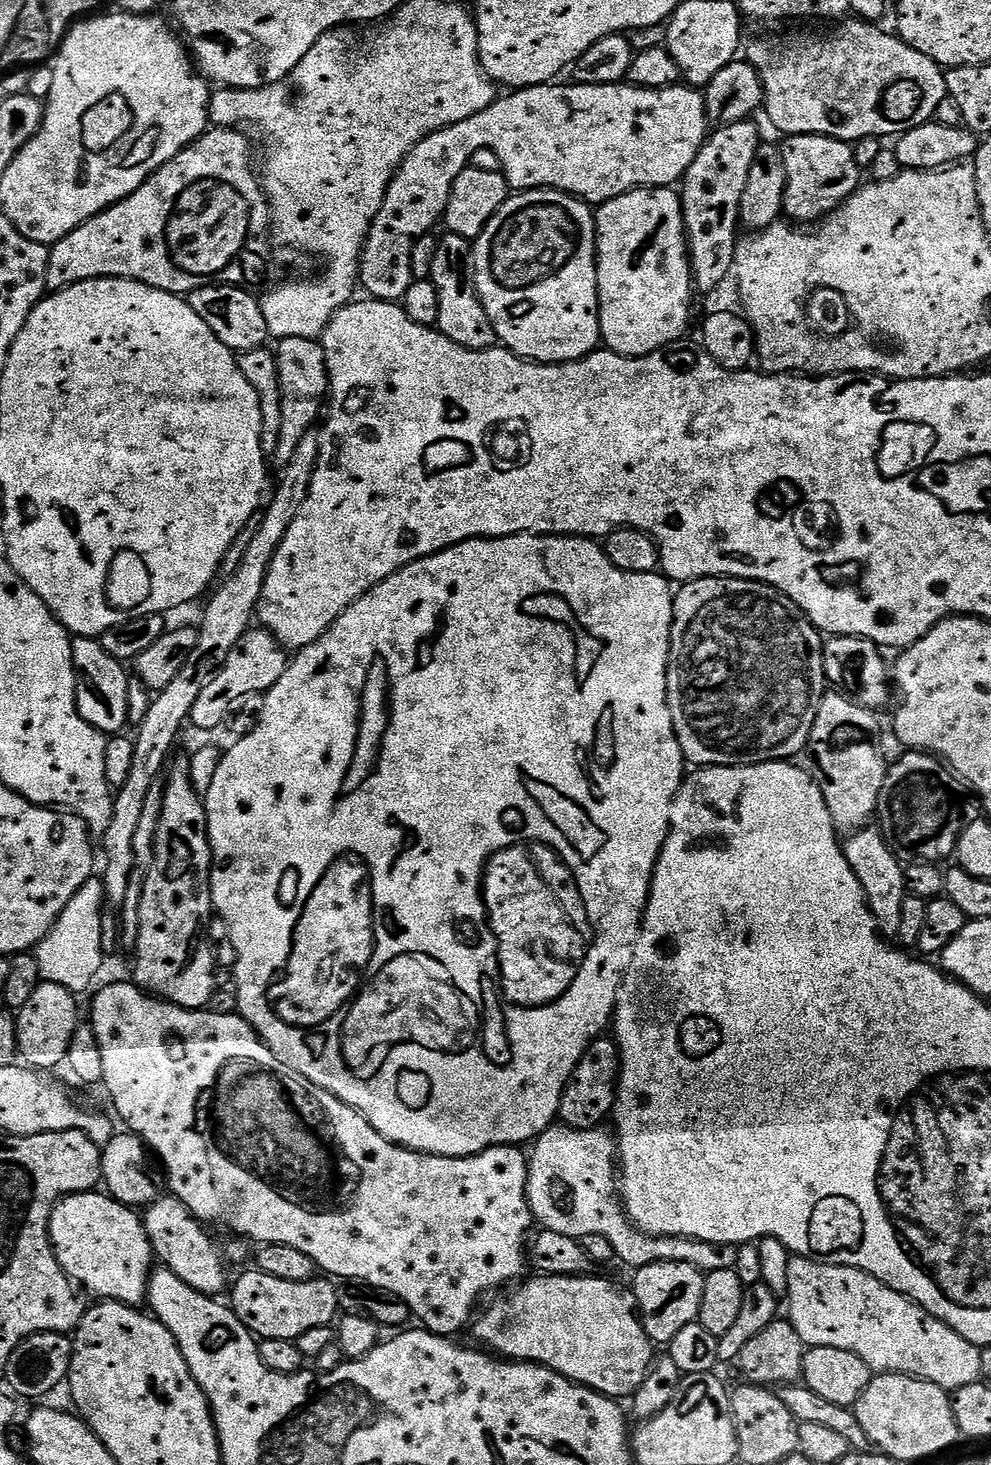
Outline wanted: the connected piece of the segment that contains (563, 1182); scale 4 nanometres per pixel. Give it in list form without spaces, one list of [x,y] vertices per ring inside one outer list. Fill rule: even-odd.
[[[553,1126],[547,1128],[541,1136],[536,1137],[534,1143],[531,1145],[531,1148],[533,1147],[532,1152],[530,1151],[530,1155],[528,1156],[528,1205],[532,1211],[535,1223],[545,1232],[566,1234],[572,1240],[580,1241],[583,1236],[598,1234],[598,1238],[606,1238],[606,1242],[610,1242],[610,1246],[614,1246],[616,1260],[619,1261],[619,1263],[629,1264],[629,1269],[632,1270],[645,1268],[651,1264],[657,1264],[658,1262],[682,1262],[683,1264],[694,1266],[705,1274],[713,1272],[714,1270],[726,1270],[727,1268],[733,1267],[736,1262],[736,1253],[729,1245],[707,1244],[701,1240],[685,1240],[682,1236],[647,1236],[645,1232],[640,1231],[640,1229],[629,1220],[627,1212],[625,1212],[622,1207],[622,1201],[618,1191],[618,1149],[616,1147],[616,1141],[611,1131],[604,1131],[605,1129],[603,1127],[591,1128],[590,1130],[578,1130],[577,1128]]]

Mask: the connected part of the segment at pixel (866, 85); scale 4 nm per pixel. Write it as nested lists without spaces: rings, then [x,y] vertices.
[[[848,18],[833,30],[829,36],[772,36],[769,40],[756,40],[752,45],[747,45],[746,59],[752,64],[762,78],[764,87],[764,107],[763,111],[768,112],[768,120],[777,128],[778,131],[784,132],[788,136],[829,136],[835,140],[847,140],[855,142],[860,139],[879,136],[881,138],[899,137],[902,132],[914,130],[914,126],[922,126],[929,123],[935,117],[938,110],[938,102],[948,95],[948,87],[944,81],[946,75],[945,69],[941,65],[933,64],[928,61],[926,54],[914,50],[908,44],[900,39],[899,35],[891,31],[883,32],[875,23],[865,22],[859,18]]]

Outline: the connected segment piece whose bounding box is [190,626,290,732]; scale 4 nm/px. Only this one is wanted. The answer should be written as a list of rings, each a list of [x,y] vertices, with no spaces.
[[[260,626],[249,628],[246,634],[242,634],[242,638],[238,638],[238,646],[230,650],[230,658],[226,658],[210,686],[206,686],[202,694],[198,694],[198,702],[194,702],[194,710],[190,717],[191,727],[201,728],[204,732],[218,727],[239,700],[268,693],[278,682],[278,678],[282,678],[289,663],[289,653],[271,632]]]

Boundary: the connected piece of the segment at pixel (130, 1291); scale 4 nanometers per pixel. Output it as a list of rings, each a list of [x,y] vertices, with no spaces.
[[[100,1190],[74,1192],[52,1212],[48,1238],[69,1280],[96,1296],[92,1298],[129,1306],[145,1303],[148,1278],[154,1271],[154,1253],[143,1219],[127,1204],[119,1204]]]

